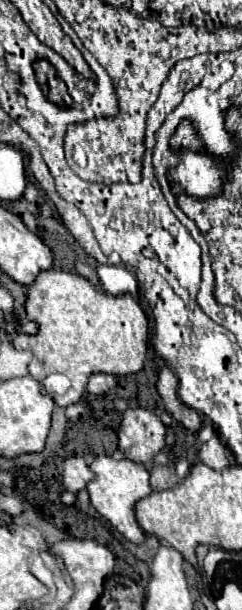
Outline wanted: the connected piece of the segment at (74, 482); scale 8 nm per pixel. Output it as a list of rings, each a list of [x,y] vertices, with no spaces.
[[[67,456],[63,460],[63,488],[67,492],[79,492],[93,480],[93,472],[81,456]]]

